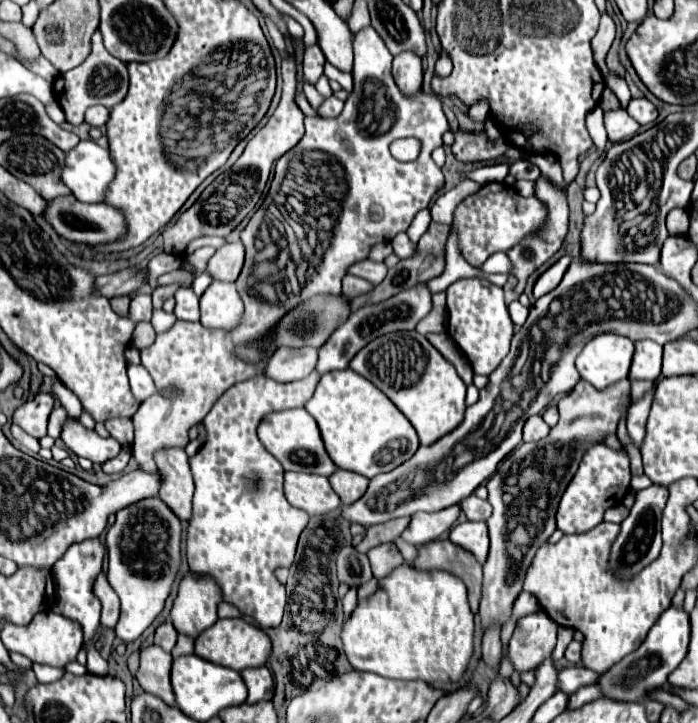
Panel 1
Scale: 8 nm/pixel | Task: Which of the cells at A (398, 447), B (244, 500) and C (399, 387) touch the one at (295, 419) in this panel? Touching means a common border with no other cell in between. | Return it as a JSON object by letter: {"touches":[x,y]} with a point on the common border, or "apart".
{"A":{"touches":[321,436]},"B":{"touches":[263,444]},"C":"apart"}

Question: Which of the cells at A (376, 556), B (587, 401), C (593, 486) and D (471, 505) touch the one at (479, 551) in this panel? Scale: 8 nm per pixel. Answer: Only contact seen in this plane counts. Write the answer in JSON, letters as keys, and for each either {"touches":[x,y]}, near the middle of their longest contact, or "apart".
{"A":"apart","B":{"touches":[489,542]},"C":"apart","D":{"touches":[474,521]}}

